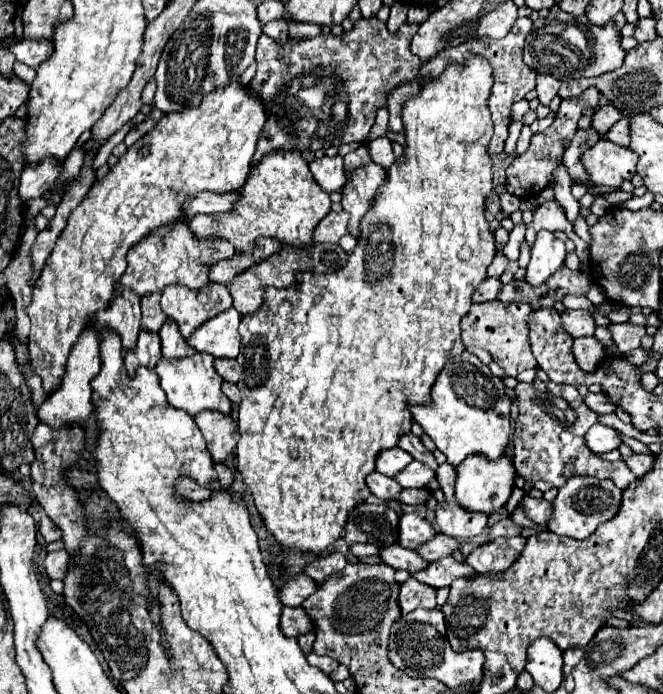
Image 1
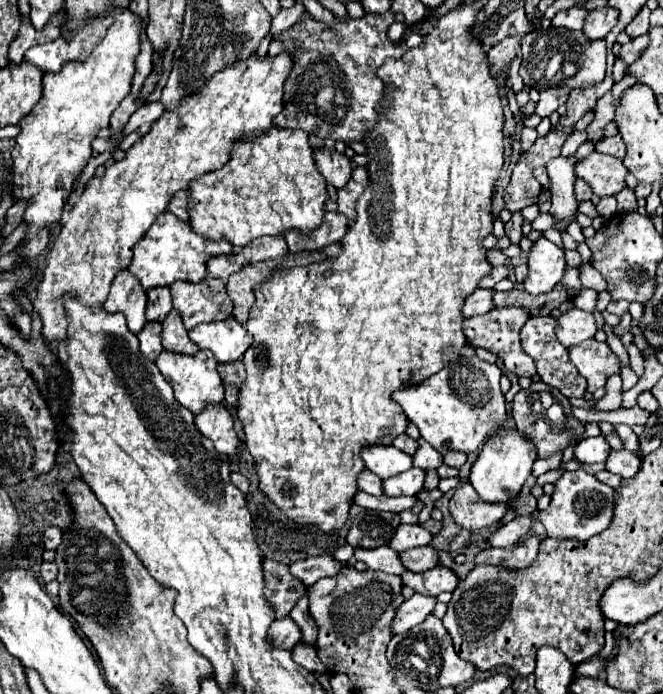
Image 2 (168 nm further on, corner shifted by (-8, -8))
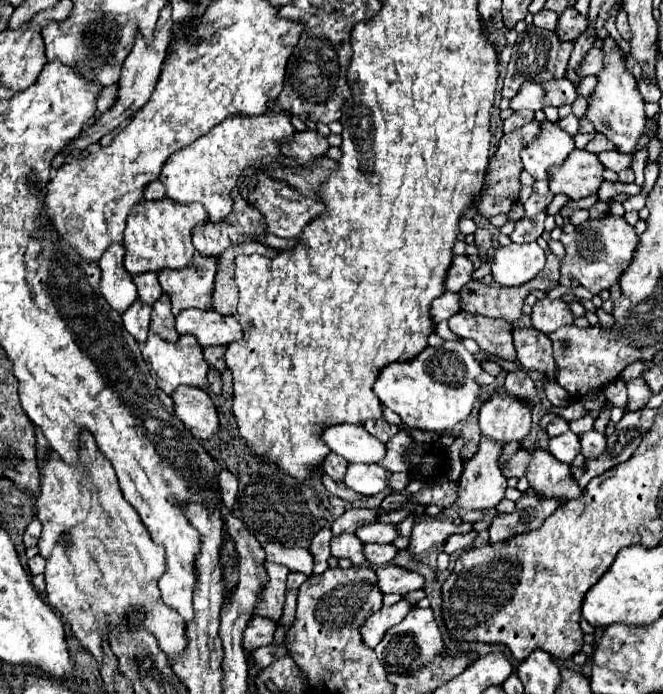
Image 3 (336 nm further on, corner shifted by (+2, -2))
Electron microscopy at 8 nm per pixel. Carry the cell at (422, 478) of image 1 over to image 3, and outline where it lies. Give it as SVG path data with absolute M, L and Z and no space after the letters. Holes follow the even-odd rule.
M350 465L346 469L344 485L348 485L352 491L362 495L378 495L388 489L386 483L386 469L380 465Z

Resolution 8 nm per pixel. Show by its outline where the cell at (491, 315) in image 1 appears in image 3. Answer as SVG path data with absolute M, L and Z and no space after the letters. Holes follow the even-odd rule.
M460 311L450 317L450 329L458 337L474 339L486 353L504 357L508 361L516 359L516 349L512 345L512 325L508 321Z

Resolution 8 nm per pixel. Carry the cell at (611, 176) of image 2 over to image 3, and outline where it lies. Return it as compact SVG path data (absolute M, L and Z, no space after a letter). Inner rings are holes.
M574 149L562 165L550 167L549 189L555 196L562 193L572 201L578 201L600 189L604 181L602 173L604 165L594 153L586 149Z

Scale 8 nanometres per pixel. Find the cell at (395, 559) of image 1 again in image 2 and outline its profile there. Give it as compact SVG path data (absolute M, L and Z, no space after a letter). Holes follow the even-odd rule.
M390 547L356 549L354 557L358 561L364 561L374 571L384 571L384 573L394 573L394 575L402 575L406 571L406 567L400 563L400 555L392 551Z

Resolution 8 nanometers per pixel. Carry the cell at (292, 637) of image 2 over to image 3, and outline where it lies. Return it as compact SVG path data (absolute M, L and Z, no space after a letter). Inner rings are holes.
M252 617L250 625L244 629L242 635L242 647L244 651L252 651L262 645L270 645L274 641L274 629L276 623L266 617Z

